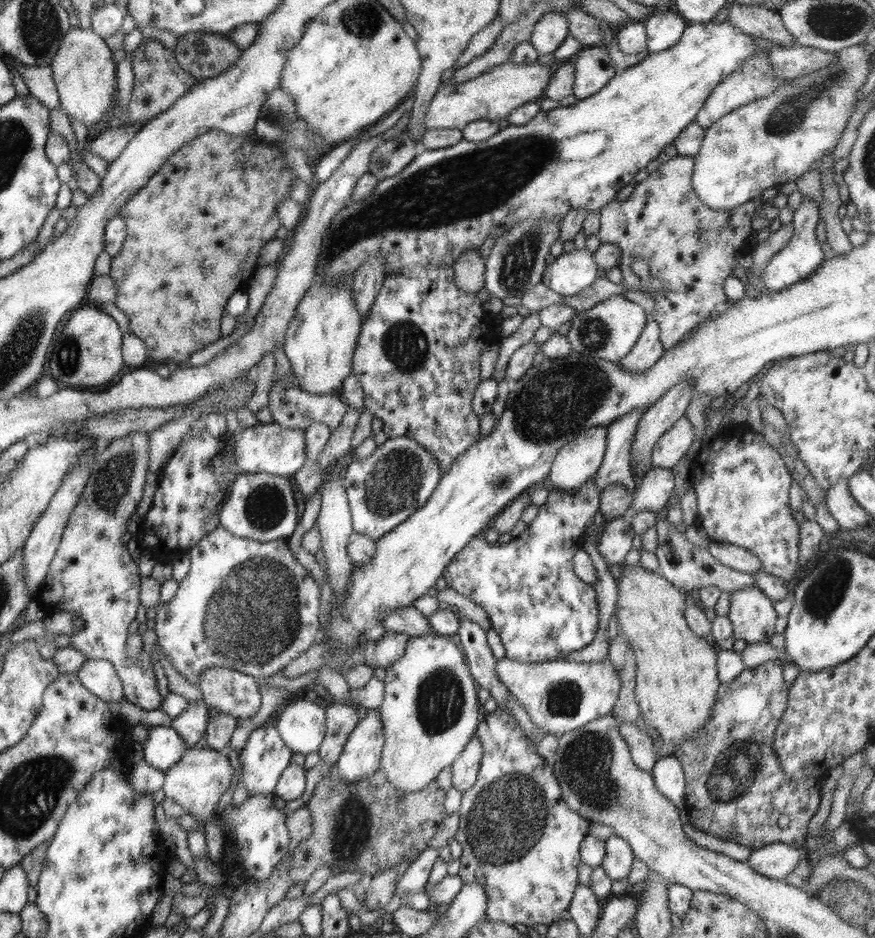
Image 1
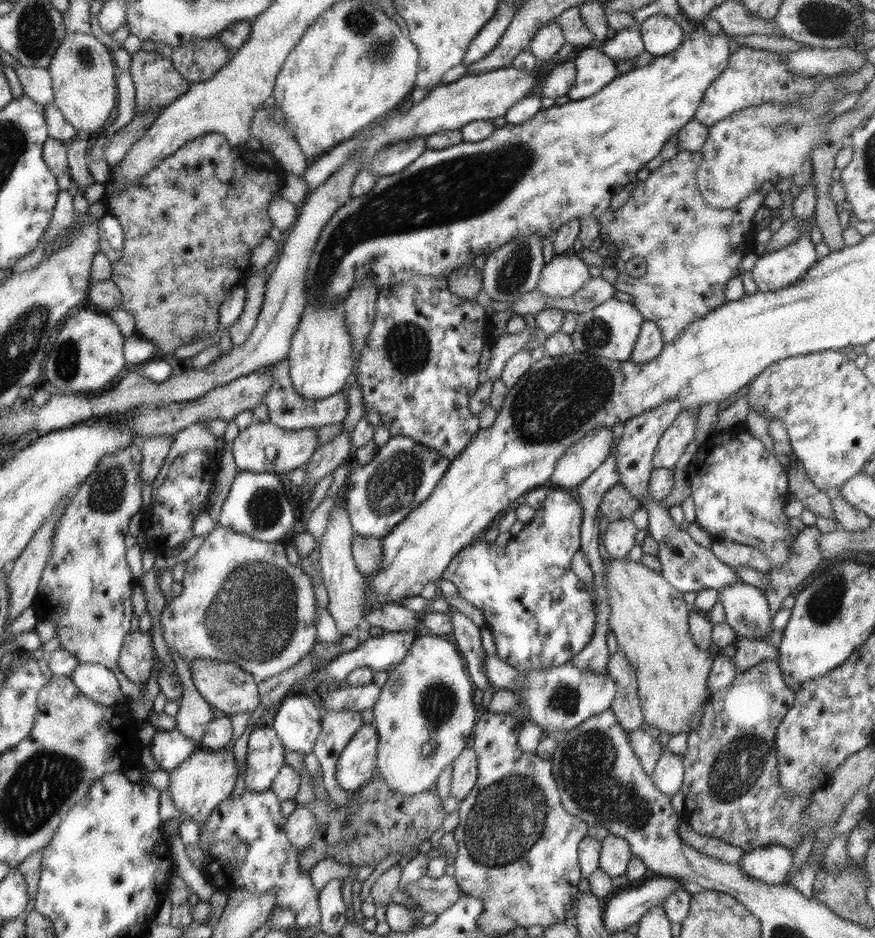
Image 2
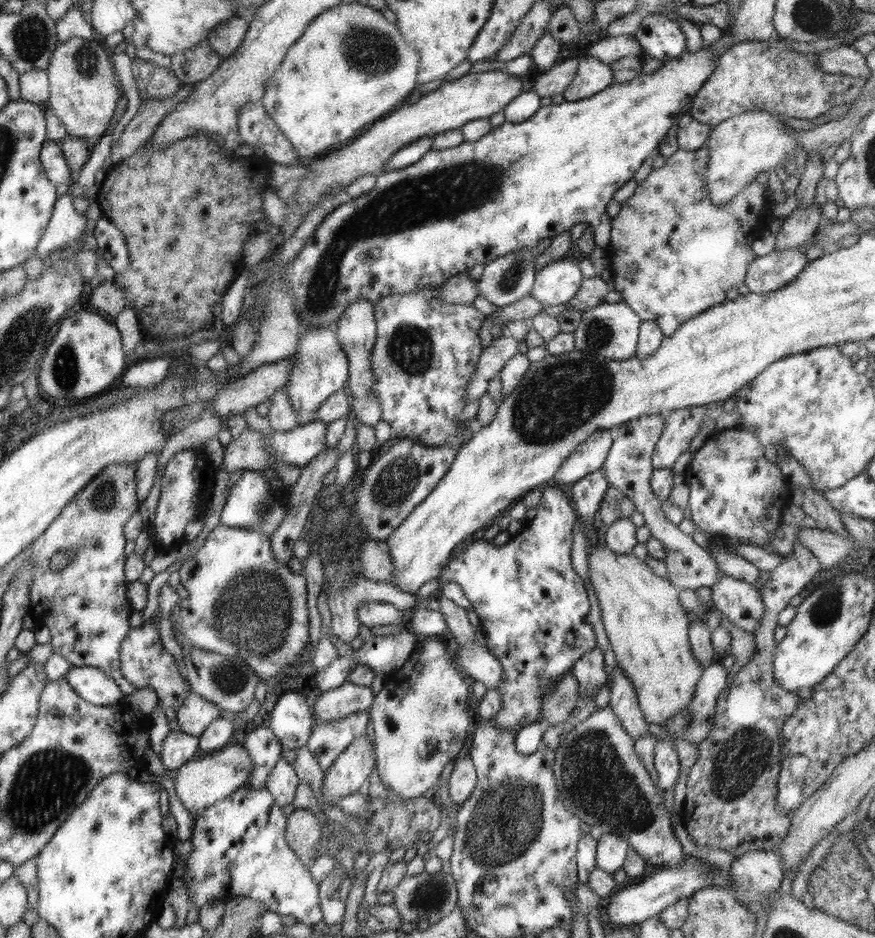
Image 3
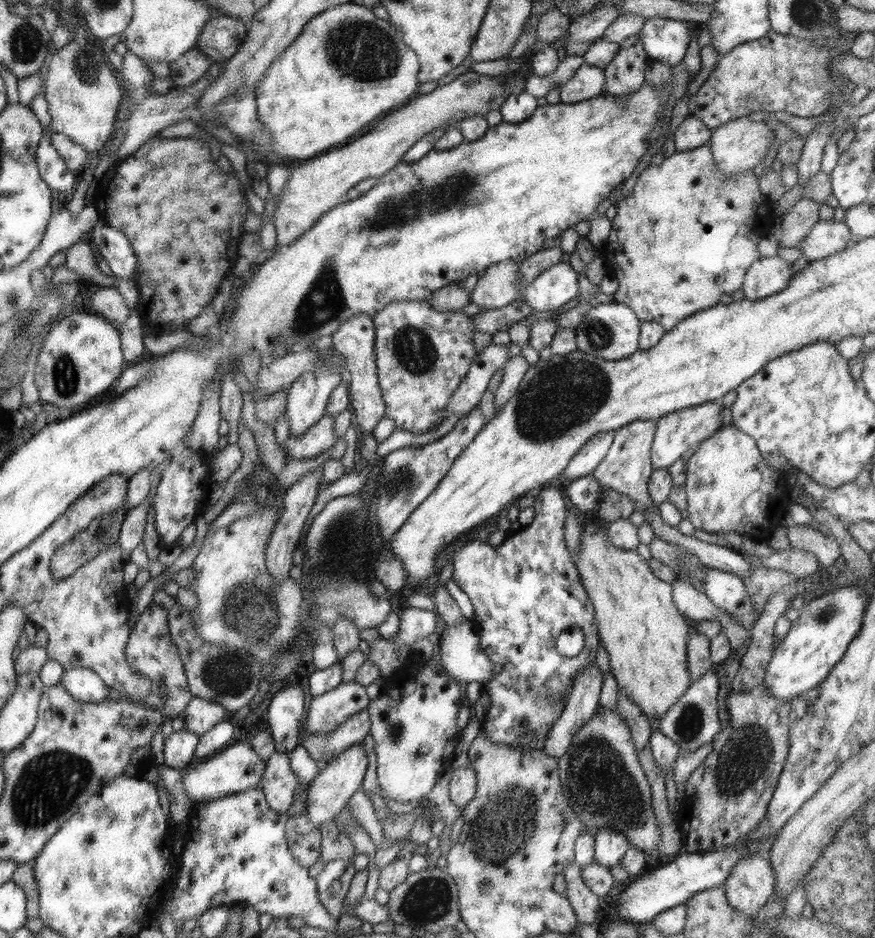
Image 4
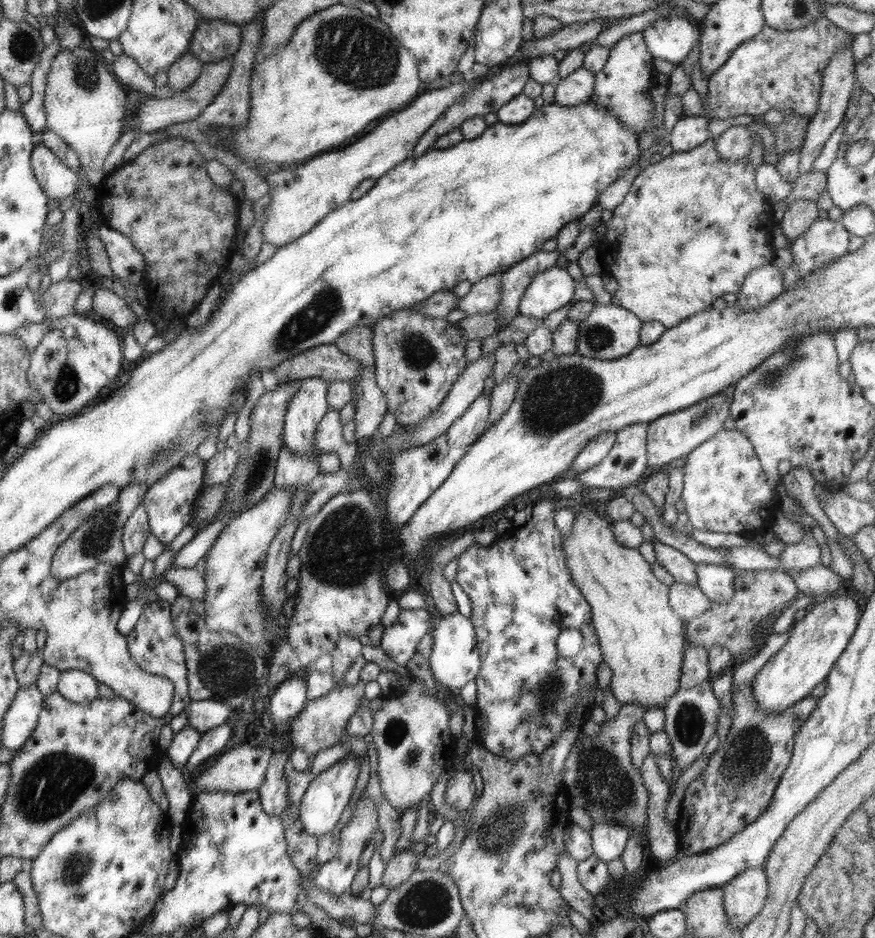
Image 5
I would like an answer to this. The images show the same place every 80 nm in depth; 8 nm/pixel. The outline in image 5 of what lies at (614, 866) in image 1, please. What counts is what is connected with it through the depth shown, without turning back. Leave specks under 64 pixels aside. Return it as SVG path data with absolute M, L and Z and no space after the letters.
M593 821L589 831L592 839L593 855L602 861L621 858L632 832L616 821Z

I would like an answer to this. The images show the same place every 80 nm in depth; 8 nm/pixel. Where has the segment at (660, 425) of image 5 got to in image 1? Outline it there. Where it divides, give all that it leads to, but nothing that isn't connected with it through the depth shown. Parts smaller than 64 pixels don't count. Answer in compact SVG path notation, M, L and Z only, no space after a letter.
M684 416L679 418L657 441L651 450L651 465L672 469L694 442L694 427Z

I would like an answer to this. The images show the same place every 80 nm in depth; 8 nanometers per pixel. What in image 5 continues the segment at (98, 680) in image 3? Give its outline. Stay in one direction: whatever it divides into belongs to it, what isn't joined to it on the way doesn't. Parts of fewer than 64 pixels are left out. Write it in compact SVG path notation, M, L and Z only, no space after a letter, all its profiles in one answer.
M82 670L61 671L57 691L70 701L87 703L98 696L98 682Z

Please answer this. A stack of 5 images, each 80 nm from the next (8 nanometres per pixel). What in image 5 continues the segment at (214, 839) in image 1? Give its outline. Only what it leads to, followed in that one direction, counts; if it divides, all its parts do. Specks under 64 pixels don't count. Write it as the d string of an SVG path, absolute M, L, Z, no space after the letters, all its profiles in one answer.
M242 744L216 759L212 768L194 776L192 795L202 792L244 793L258 791L264 783L262 776L262 748Z

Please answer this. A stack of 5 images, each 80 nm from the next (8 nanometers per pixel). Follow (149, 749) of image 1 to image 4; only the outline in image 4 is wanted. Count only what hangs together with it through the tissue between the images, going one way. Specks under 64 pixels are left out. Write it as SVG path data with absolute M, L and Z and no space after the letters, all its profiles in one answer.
M184 729L173 732L164 742L164 765L186 770L196 756L200 738L196 733Z

